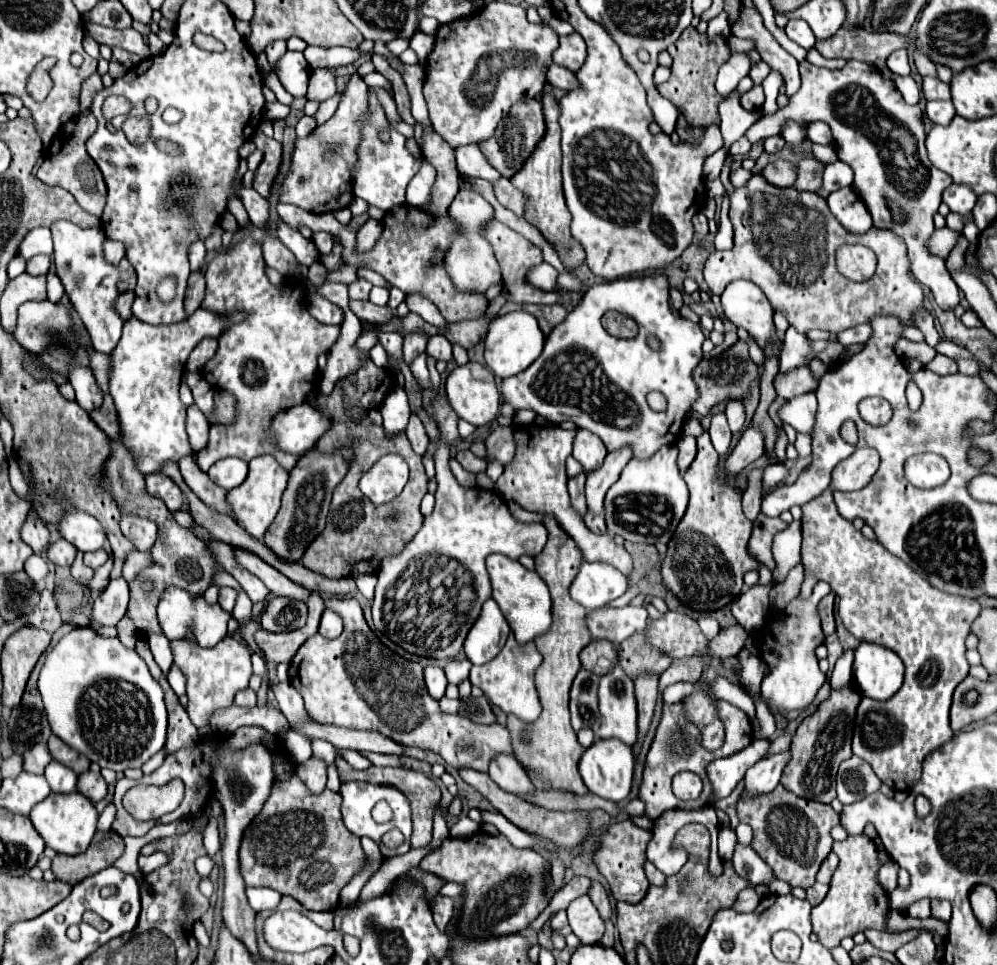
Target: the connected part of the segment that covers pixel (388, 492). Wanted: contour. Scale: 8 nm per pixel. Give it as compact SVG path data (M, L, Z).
M386 454L360 478L360 490L374 504L386 504L402 492L406 478L408 464L396 454Z

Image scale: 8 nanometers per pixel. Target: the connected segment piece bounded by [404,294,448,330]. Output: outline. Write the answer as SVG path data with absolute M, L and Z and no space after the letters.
M408 294L404 302L406 302L406 306L408 306L410 312L422 316L422 318L424 318L428 324L432 324L434 328L444 330L444 326L448 326L448 322L440 316L438 308L436 308L428 298L424 298L424 296L420 296L420 294Z

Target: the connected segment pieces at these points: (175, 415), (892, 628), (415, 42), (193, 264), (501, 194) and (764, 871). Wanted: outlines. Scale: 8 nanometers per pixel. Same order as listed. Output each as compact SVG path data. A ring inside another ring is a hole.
M198 308L190 318L178 324L154 326L148 322L140 322L138 318L130 318L124 322L122 338L116 350L112 350L110 354L108 388L114 398L122 426L122 438L116 442L134 456L136 466L142 474L158 472L166 460L178 462L182 456L192 454L186 434L186 406L182 404L178 394L184 364L188 360L188 354L204 336L218 338L224 328L246 318L248 312L244 310L220 316L212 310ZM180 340L192 340L192 344L178 344Z
M832 490L822 492L818 498L802 506L802 566L804 576L814 574L816 580L824 580L832 586L838 596L838 614L846 630L860 642L872 642L890 648L900 656L906 666L902 688L886 702L876 702L862 698L858 704L854 720L852 752L864 758L876 776L888 784L892 790L908 792L918 780L924 758L938 750L944 742L952 738L952 728L948 720L948 710L952 702L954 688L968 676L968 662L964 658L964 640L970 634L970 624L980 612L980 604L972 598L946 594L924 578L920 578L906 562L890 554L880 542L872 542L862 536L860 530L852 526L850 520L842 518L834 506Z
M418 32L418 34L410 40L410 48L416 52L416 56L418 56L418 66L424 70L424 68L426 68L426 56L430 56L430 50L434 48L434 36L428 36L428 34Z
M194 242L194 246L188 248L190 254L190 270L202 270L204 268L204 260L206 260L206 248L204 242Z
M498 178L494 184L494 194L496 194L496 200L504 206L504 208L508 208L508 210L512 210L514 214L518 214L520 218L524 218L524 204L526 204L526 198L524 198L524 194L520 192L520 190L516 190L514 186L512 186L512 182L508 180L508 178Z
M736 844L732 862L734 862L736 874L746 878L748 882L752 882L752 884L766 884L771 894L791 894L792 887L788 883L774 878L774 872L770 870L770 866L752 850L752 846Z

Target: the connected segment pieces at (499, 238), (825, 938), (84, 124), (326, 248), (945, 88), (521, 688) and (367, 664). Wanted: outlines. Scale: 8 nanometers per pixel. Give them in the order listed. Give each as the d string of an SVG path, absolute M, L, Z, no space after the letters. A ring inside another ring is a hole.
M490 222L484 230L484 236L488 238L488 242L492 244L494 252L496 252L496 260L502 268L502 274L506 276L506 298L510 302L528 302L528 304L558 304L560 302L560 294L558 292L544 292L538 290L534 286L530 286L524 280L524 274L528 272L528 268L536 266L542 262L542 250L538 246L534 246L530 240L526 240L524 236L520 236L518 232L510 230L508 226L496 222Z
M860 834L860 836L848 836L844 842L834 842L832 850L838 854L840 858L840 864L832 876L832 882L830 882L830 890L826 894L826 898L812 908L812 932L818 936L818 942L826 948L834 948L840 944L840 940L844 936L854 936L858 932L864 932L868 928L876 928L880 932L890 932L894 934L888 926L886 926L886 914L888 914L888 892L880 886L878 882L878 850L874 846L874 842L866 836L866 834Z
M92 74L82 84L82 92L80 92L82 114L78 114L74 120L64 124L60 128L60 132L52 138L52 144L46 150L42 166L38 168L38 174L36 174L40 178L40 182L44 182L48 186L60 186L60 188L68 190L88 214L94 214L98 218L102 216L102 210L104 210L104 204L106 204L106 184L104 184L104 178L102 178L96 162L88 156L88 152L84 148L84 142L96 130L96 118L90 114L90 102L92 102L94 94L98 94L98 90L102 90L102 88L104 86L102 86L102 80L100 80L100 74Z
M316 232L312 240L314 240L314 244L318 246L320 254L326 254L326 252L330 252L330 250L332 250L332 244L334 244L334 236L332 236L332 234L326 234L326 232Z
M924 78L922 94L926 100L950 100L950 86L934 78Z
M510 634L504 650L492 662L482 664L482 666L472 666L470 682L472 682L472 686L478 686L484 692L484 696L494 706L498 706L502 712L514 714L516 718L520 718L524 722L534 722L542 710L538 692L536 692L536 684L534 684L534 672L540 662L542 662L542 654L538 652L534 642L518 644L514 640L514 634Z
M330 598L326 600L326 608L342 616L344 632L338 640L326 640L314 634L300 646L290 662L290 684L300 692L306 712L316 722L352 730L378 730L398 744L432 750L454 768L488 772L488 764L494 756L514 756L506 726L482 726L458 714L444 714L438 702L426 694L422 664L406 660L384 646L368 628L358 600Z

